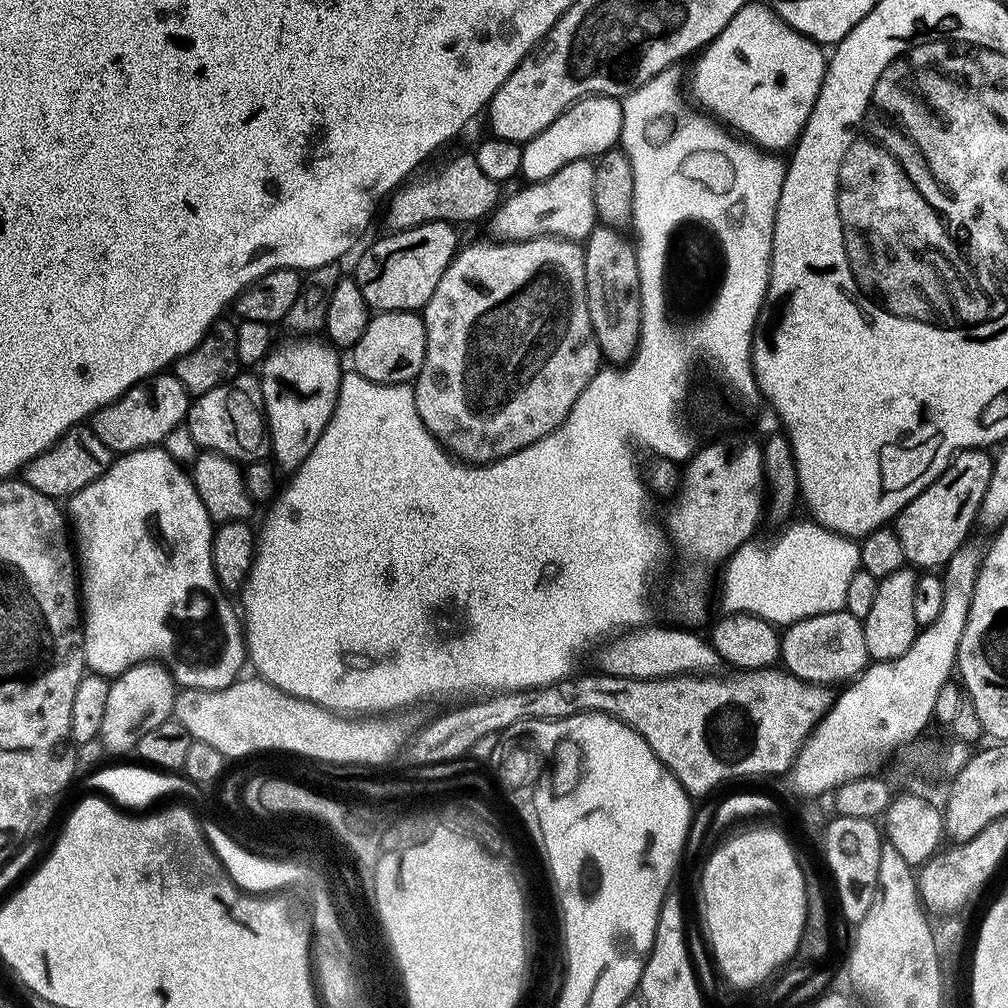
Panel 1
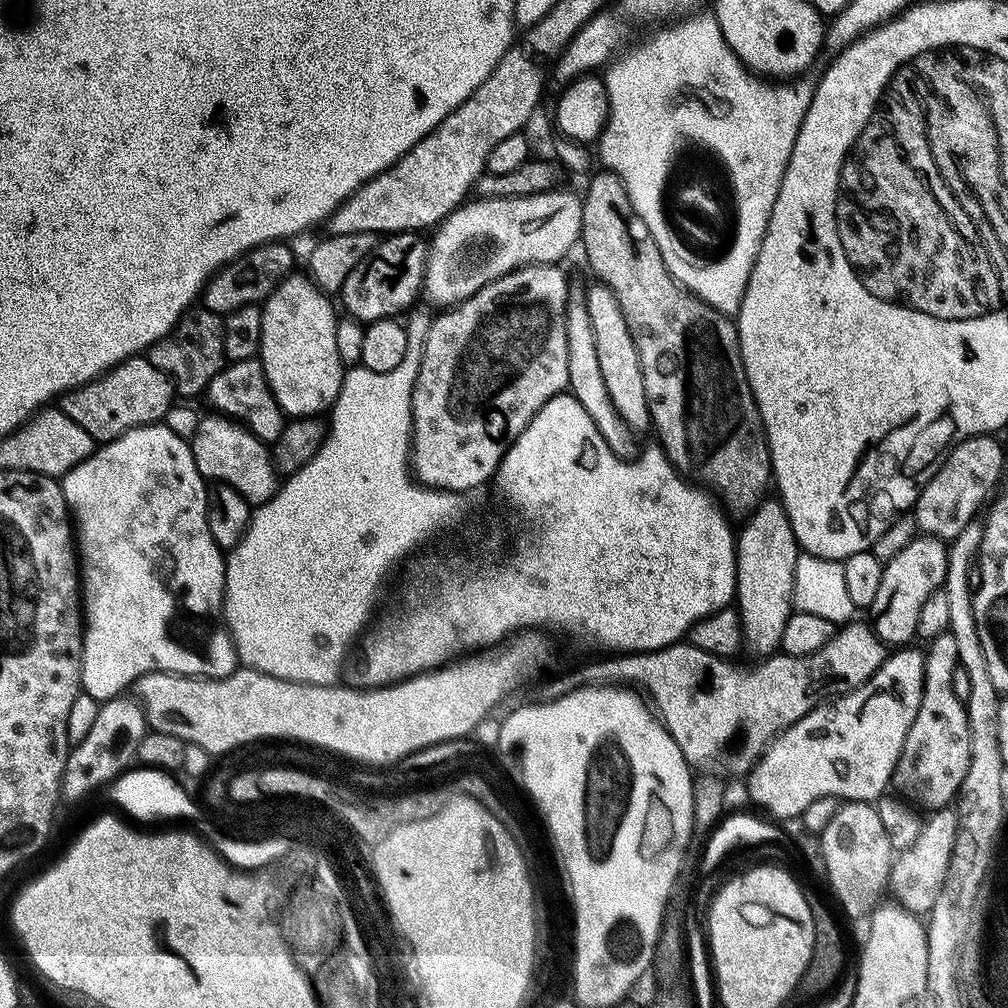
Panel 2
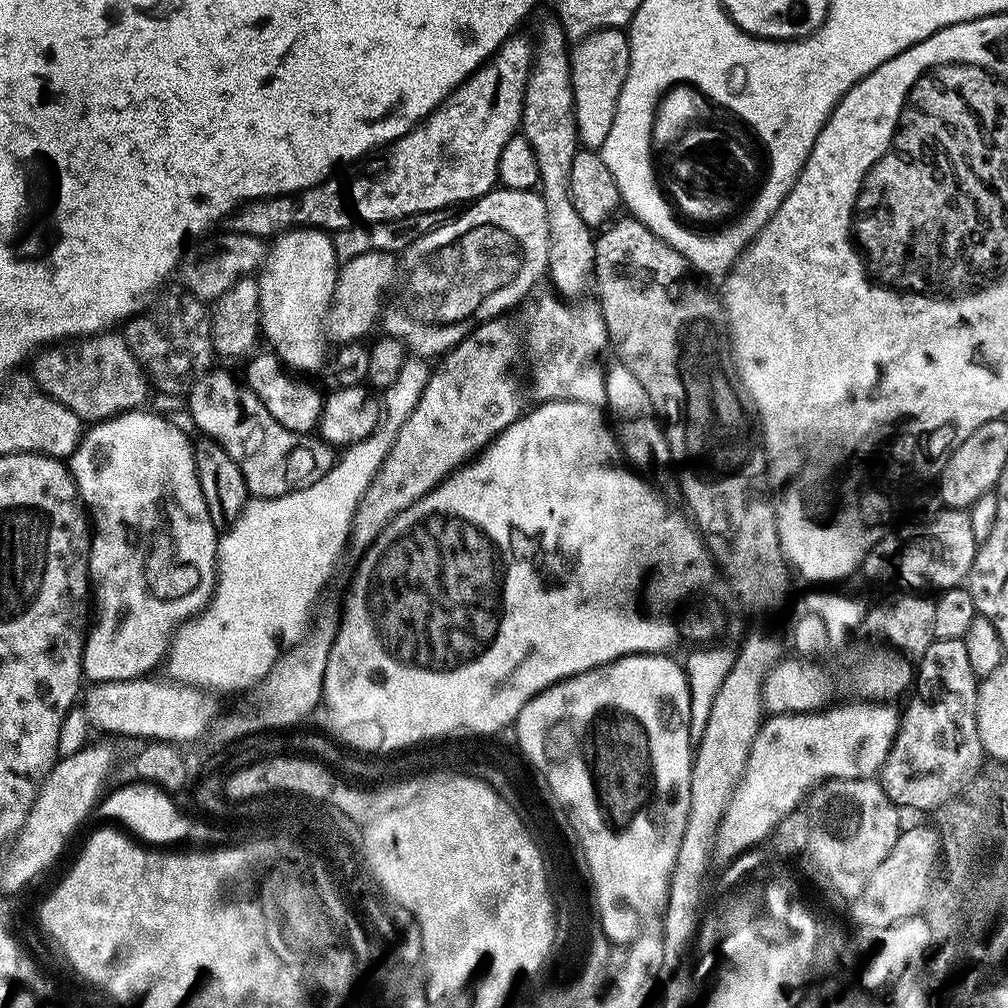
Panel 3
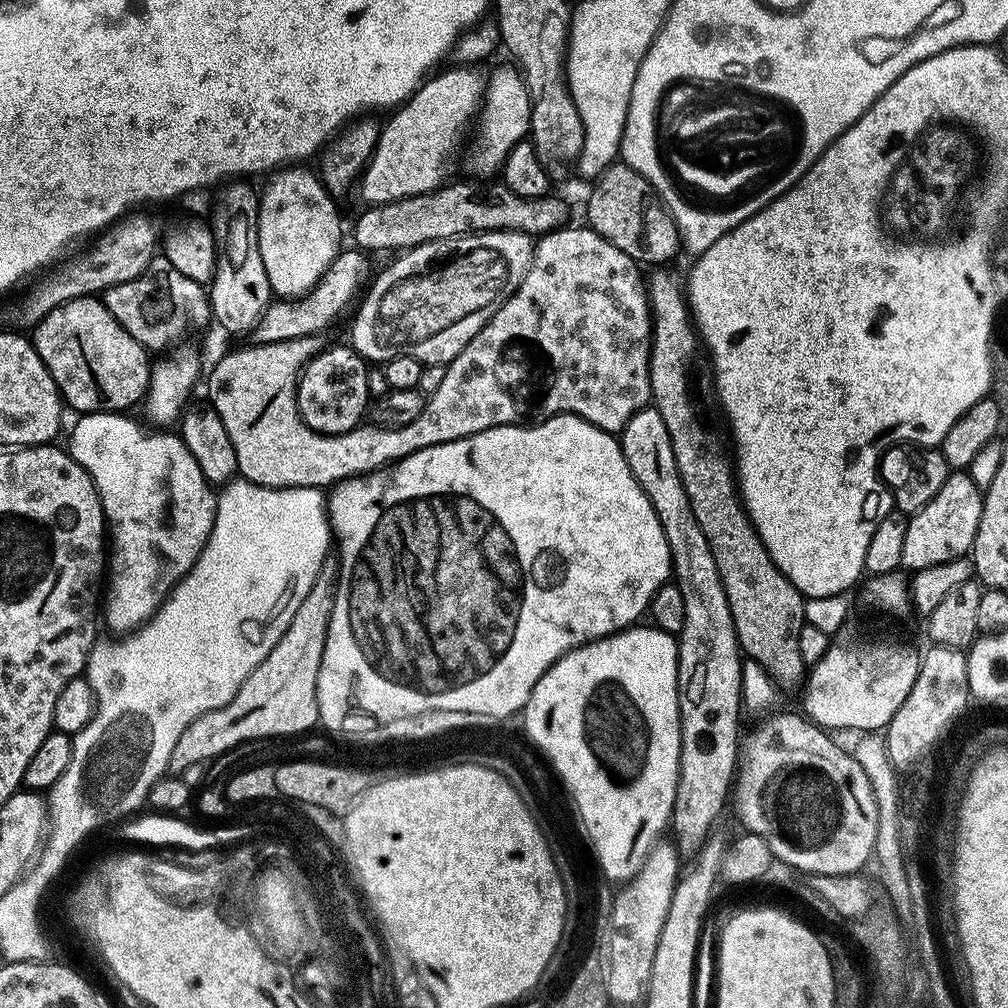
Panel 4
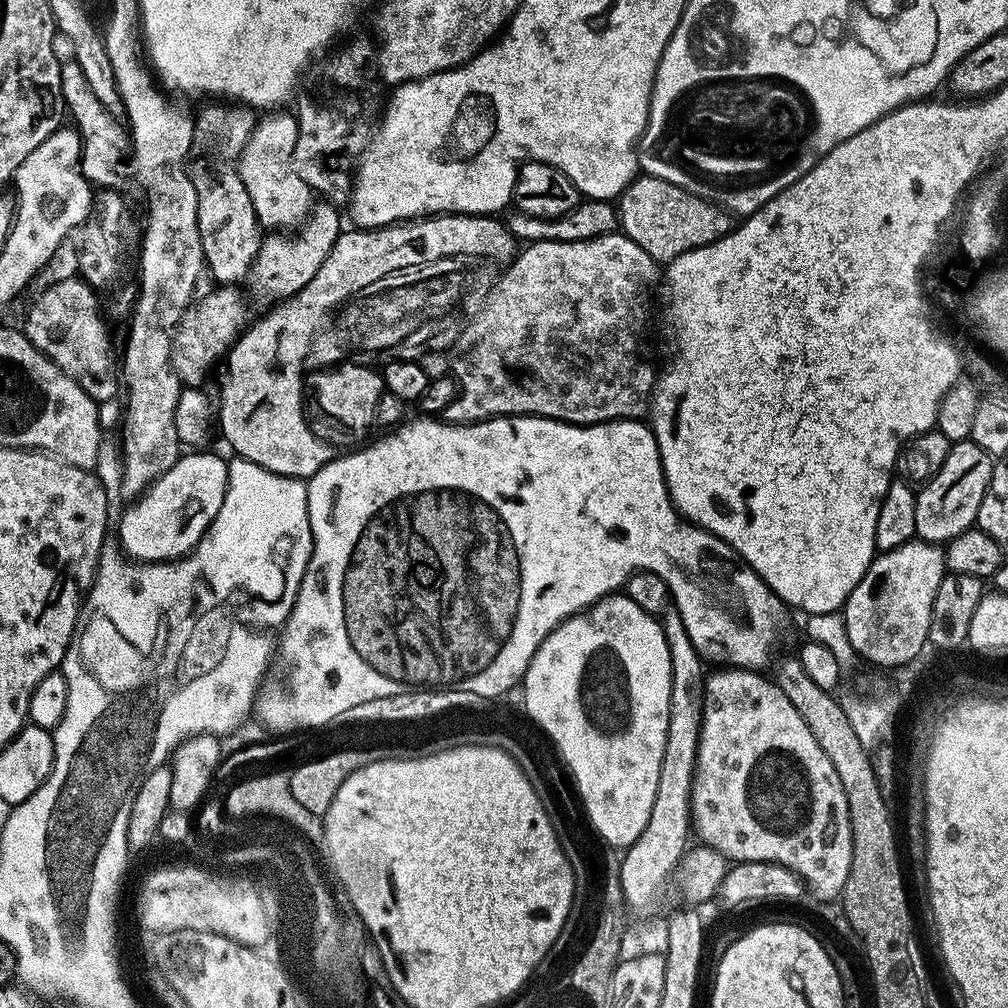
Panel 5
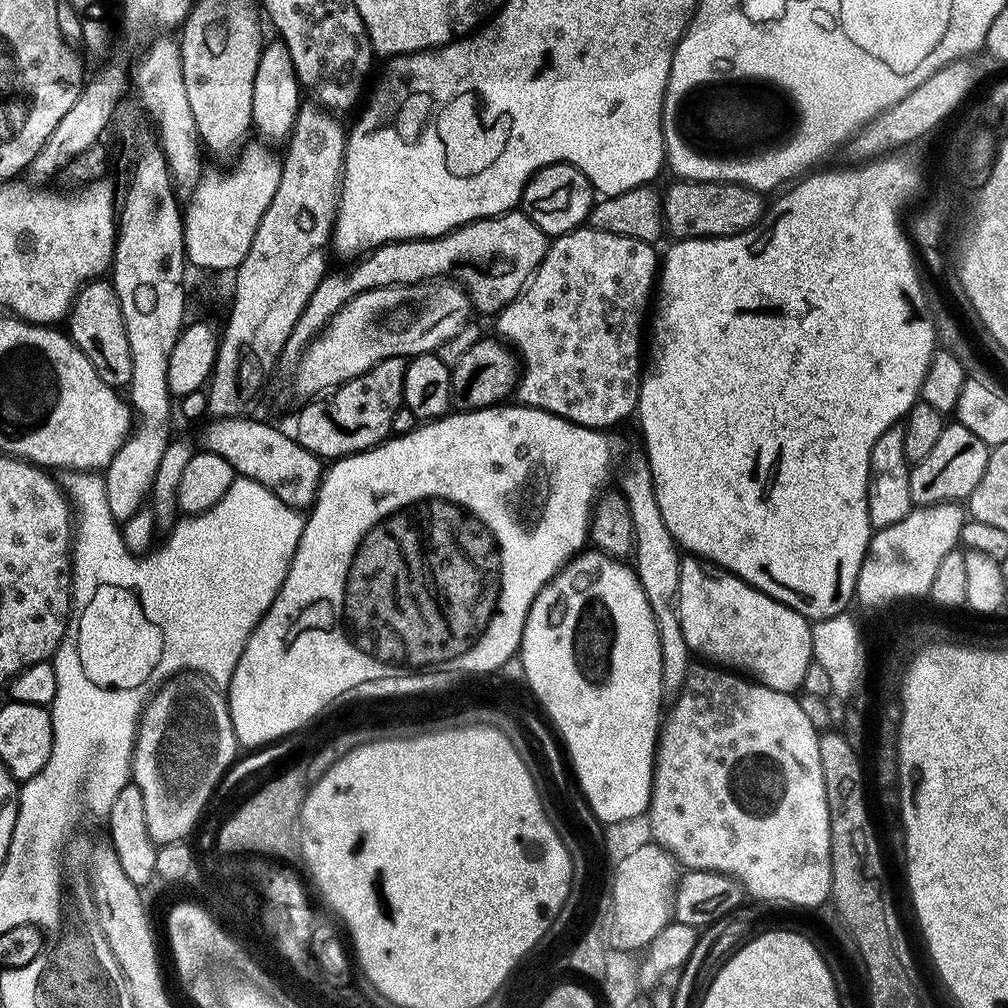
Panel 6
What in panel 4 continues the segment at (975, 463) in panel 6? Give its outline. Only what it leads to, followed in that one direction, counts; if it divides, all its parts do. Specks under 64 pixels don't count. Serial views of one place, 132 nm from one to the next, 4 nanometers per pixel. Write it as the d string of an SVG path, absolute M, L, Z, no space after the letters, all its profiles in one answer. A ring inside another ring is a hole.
M953 471L946 482L942 482L942 490L938 490L938 494L934 494L934 498L909 519L906 546L902 546L903 567L917 572L926 566L938 566L942 562L967 557L972 551L983 509L982 491L971 480L969 473Z

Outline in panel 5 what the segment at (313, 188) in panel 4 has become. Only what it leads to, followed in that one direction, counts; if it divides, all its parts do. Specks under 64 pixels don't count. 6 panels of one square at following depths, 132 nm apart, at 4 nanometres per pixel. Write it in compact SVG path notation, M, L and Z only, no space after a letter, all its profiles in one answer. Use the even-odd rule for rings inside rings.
M272 110L257 119L248 154L250 198L264 230L295 230L308 219L314 207L312 184L308 181L314 157L306 146L306 138L302 138L300 121L291 111L284 111L288 110Z

